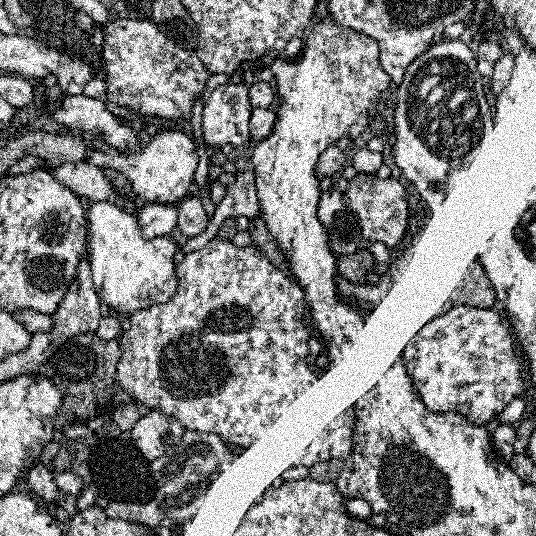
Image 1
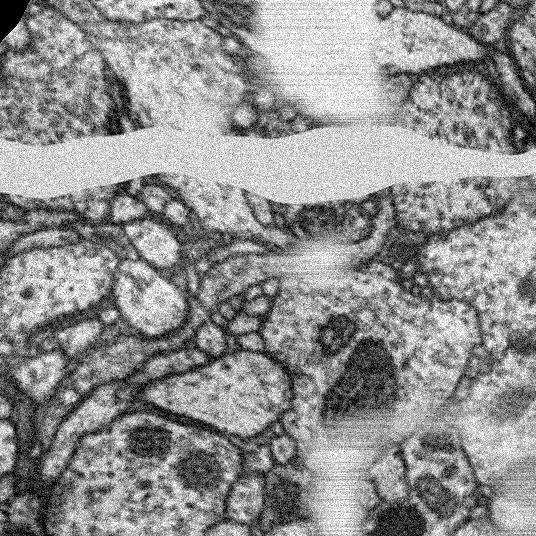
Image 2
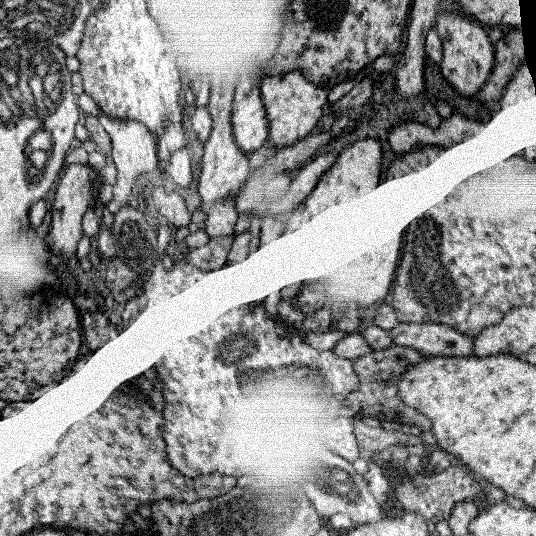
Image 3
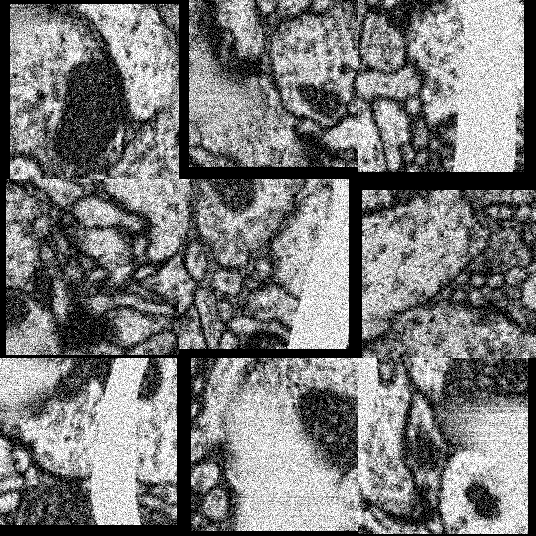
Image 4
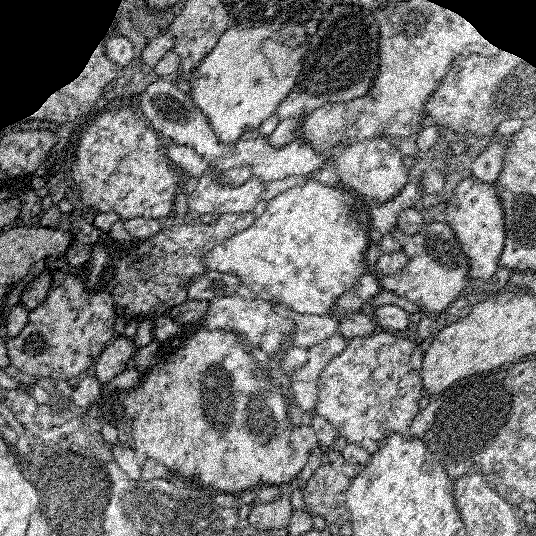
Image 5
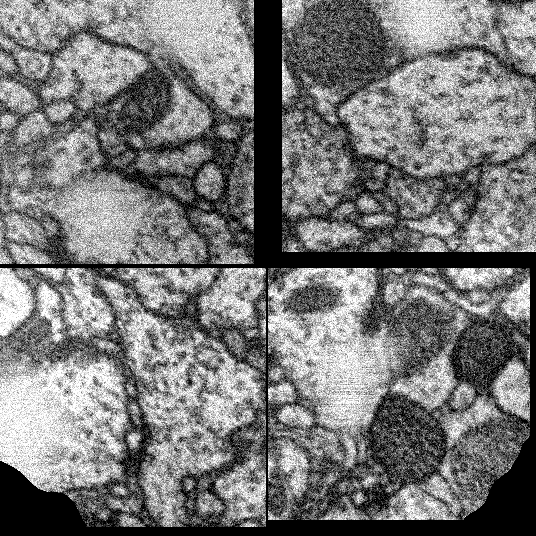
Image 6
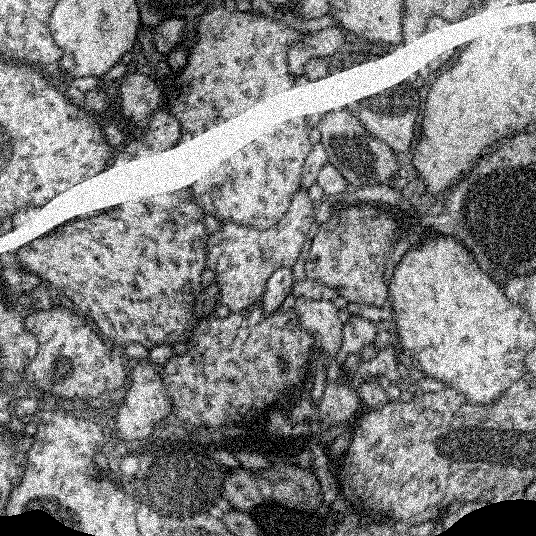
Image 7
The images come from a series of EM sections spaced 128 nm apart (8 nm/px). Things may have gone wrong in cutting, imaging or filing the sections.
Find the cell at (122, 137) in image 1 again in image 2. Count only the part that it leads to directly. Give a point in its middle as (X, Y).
(41, 377)

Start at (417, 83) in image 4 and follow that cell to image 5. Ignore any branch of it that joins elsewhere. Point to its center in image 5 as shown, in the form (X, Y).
(361, 324)

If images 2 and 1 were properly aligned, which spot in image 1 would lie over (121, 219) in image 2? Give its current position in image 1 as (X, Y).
(218, 81)

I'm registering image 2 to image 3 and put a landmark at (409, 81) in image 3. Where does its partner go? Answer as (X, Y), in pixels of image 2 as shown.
(34, 396)

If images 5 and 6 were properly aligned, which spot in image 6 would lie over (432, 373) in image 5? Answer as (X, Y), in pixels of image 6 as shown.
(289, 101)

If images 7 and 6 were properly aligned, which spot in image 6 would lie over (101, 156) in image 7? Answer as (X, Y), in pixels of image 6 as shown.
(113, 359)

